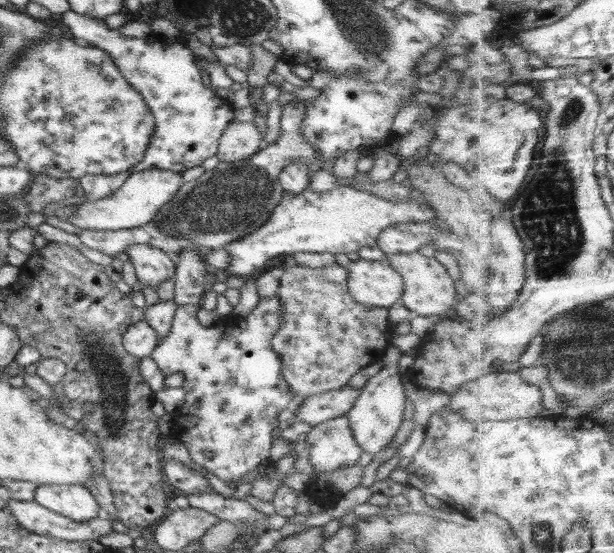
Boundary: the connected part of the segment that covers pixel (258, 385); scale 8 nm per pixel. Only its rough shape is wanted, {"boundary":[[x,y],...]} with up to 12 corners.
{"boundary":[[278,296],[247,326],[178,305],[150,357],[181,373],[173,413],[224,483],[268,459],[295,394],[271,339]]}

